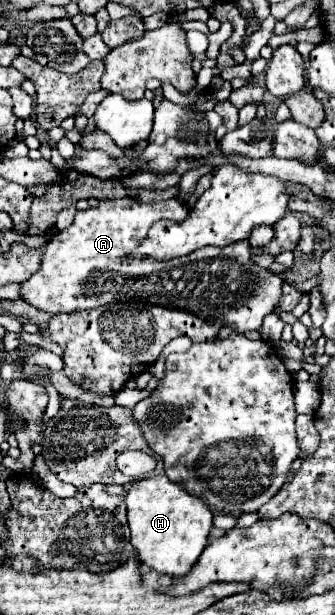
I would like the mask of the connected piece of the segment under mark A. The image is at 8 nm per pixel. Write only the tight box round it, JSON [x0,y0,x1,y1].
[19,198,283,334]

